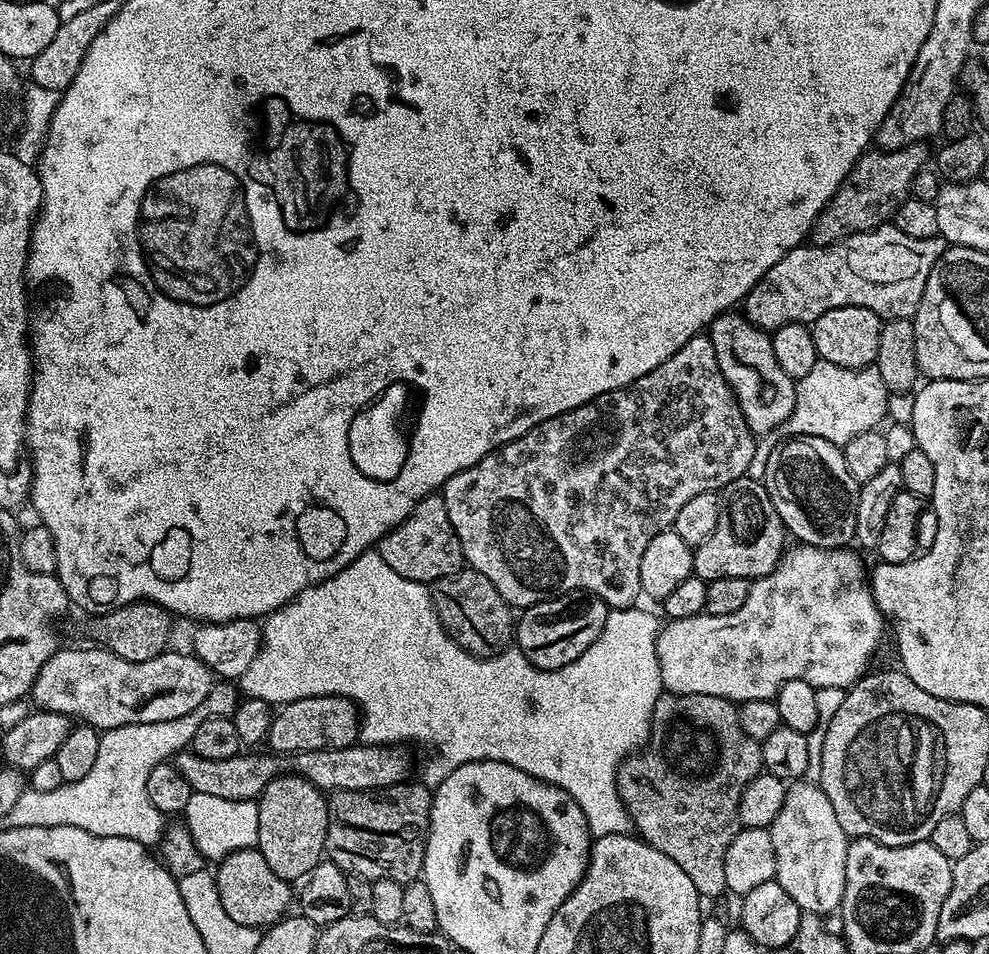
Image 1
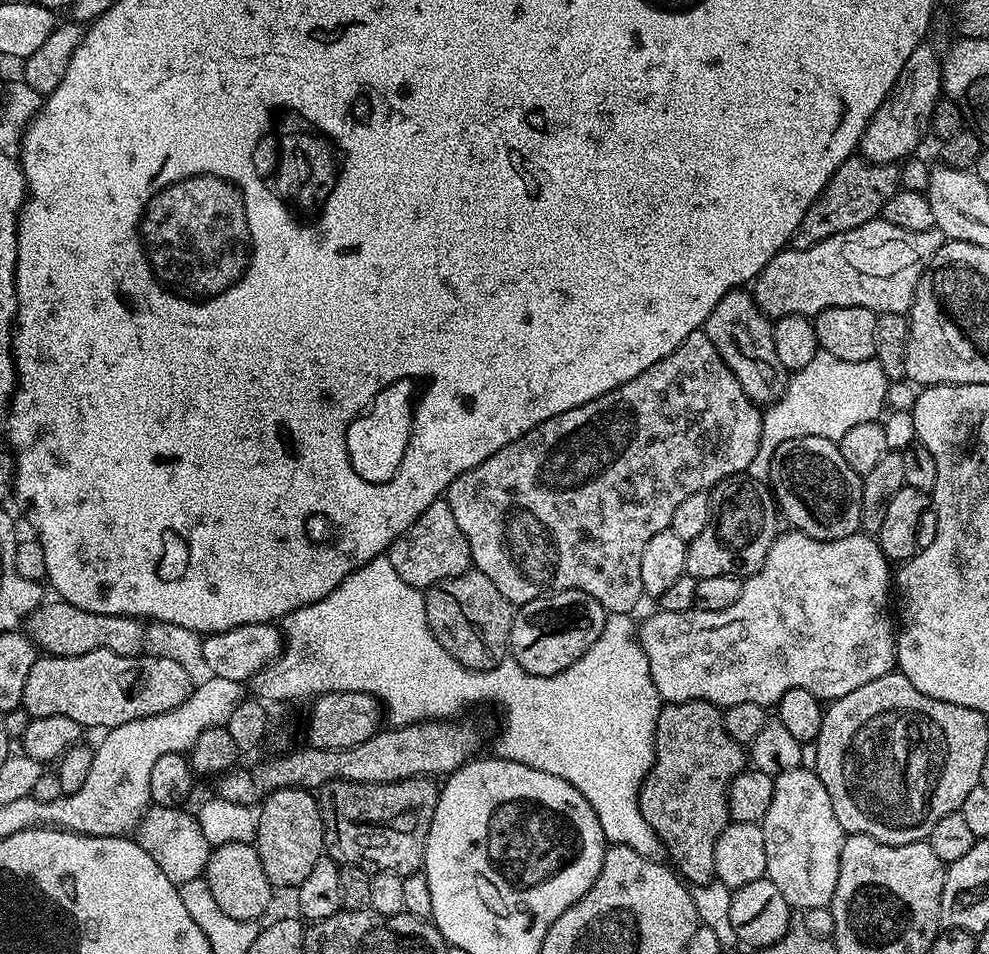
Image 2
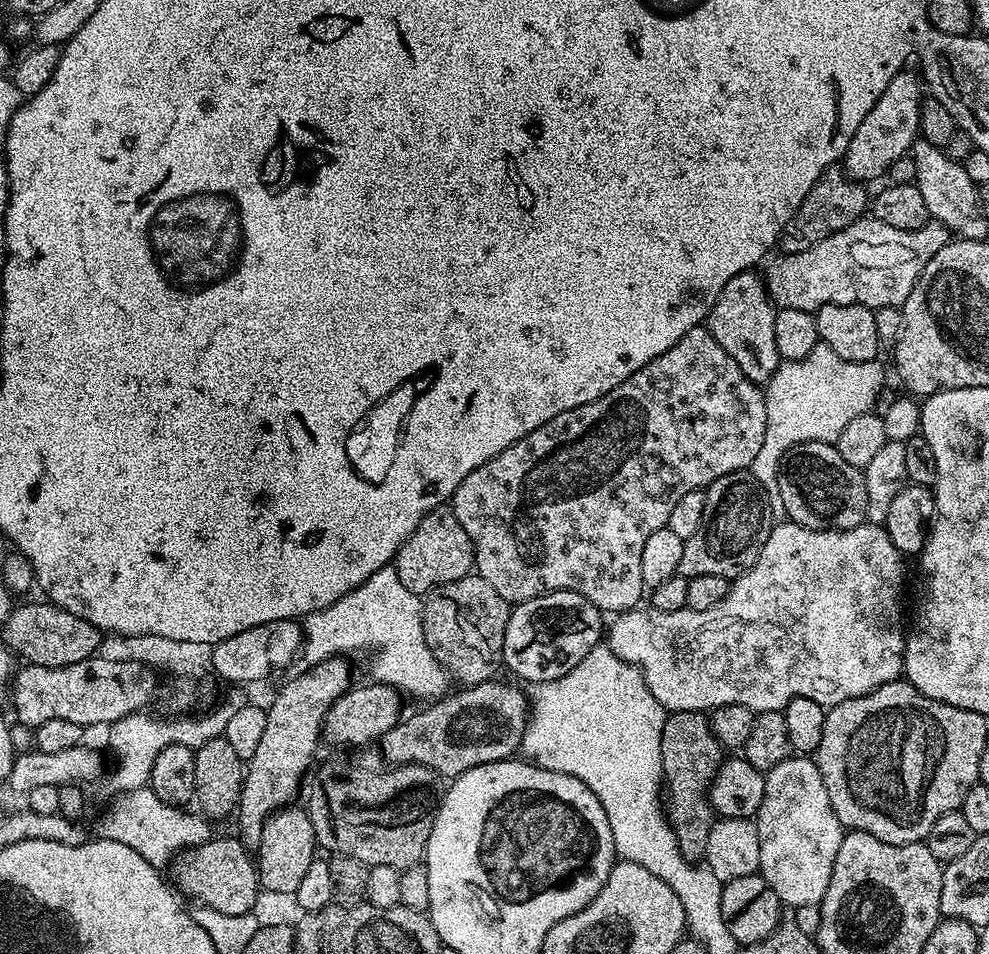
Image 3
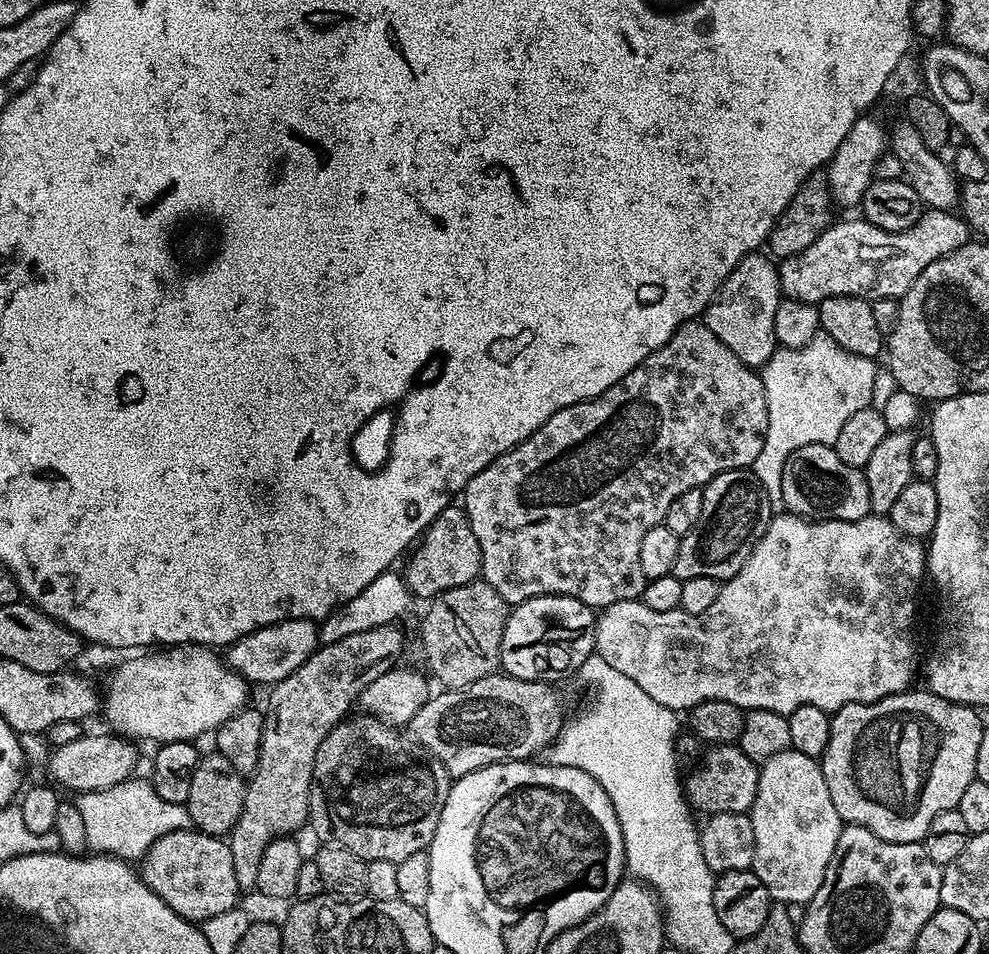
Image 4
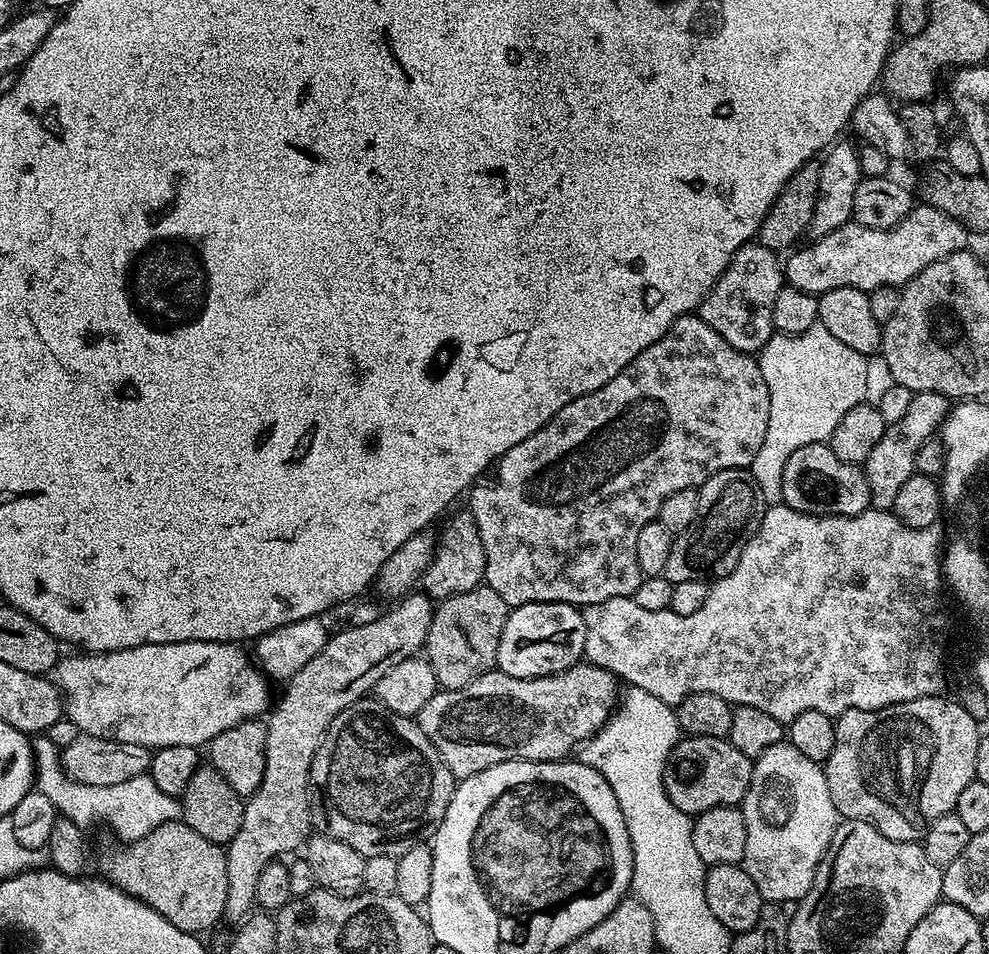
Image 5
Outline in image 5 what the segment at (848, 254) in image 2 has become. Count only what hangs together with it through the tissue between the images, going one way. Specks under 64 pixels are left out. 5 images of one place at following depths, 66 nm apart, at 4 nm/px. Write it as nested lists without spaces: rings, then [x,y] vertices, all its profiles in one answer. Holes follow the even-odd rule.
[[[920,202],[913,207],[912,212],[901,224],[896,224],[893,228],[868,230],[866,226],[849,222],[838,230],[819,237],[812,242],[816,244],[810,245],[809,248],[797,247],[791,253],[793,256],[783,261],[782,271],[785,281],[791,287],[808,292],[811,296],[819,297],[820,293],[826,290],[838,290],[838,286],[850,286],[870,293],[879,288],[896,288],[909,284],[919,272],[926,270],[926,266],[955,252],[965,251],[969,247],[968,239],[970,239],[968,229],[962,227],[954,218],[950,218],[950,214]]]

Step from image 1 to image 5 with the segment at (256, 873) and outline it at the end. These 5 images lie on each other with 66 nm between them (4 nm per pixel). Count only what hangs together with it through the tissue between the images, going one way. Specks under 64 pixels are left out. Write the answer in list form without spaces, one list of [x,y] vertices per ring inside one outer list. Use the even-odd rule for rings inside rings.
[[[180,820],[170,821],[167,824],[158,826],[150,834],[146,834],[141,840],[132,843],[121,843],[118,847],[112,848],[100,860],[99,875],[107,880],[109,884],[115,884],[128,896],[133,896],[135,900],[140,900],[146,906],[150,906],[154,910],[158,910],[158,914],[162,914],[162,918],[166,918],[166,922],[172,922],[174,926],[178,926],[178,930],[186,930],[193,934],[204,934],[207,928],[212,928],[216,923],[224,920],[224,907],[226,906],[226,851],[221,845],[210,842],[210,838],[202,838],[202,834],[198,834],[198,830],[190,830],[190,826]]]

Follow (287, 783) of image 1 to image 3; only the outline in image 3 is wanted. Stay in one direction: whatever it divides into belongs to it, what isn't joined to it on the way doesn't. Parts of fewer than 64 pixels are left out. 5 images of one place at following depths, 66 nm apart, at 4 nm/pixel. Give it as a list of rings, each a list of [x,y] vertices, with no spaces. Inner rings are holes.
[[[297,806],[280,808],[268,817],[268,821],[262,826],[262,838],[260,843],[254,848],[254,863],[256,874],[260,877],[260,887],[265,893],[273,892],[276,896],[295,897],[298,885],[302,882],[310,862],[317,859],[316,852],[316,828],[312,825],[312,820]]]

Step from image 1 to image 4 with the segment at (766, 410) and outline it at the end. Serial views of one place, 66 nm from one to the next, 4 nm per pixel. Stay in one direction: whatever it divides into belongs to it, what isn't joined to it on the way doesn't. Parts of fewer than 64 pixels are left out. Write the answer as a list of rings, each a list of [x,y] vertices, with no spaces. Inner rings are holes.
[[[754,251],[742,258],[742,262],[730,270],[723,286],[702,313],[702,323],[712,331],[714,338],[718,338],[718,342],[727,346],[746,366],[757,370],[763,368],[777,350],[774,314],[782,299],[777,265],[767,255],[760,255],[759,251]]]

